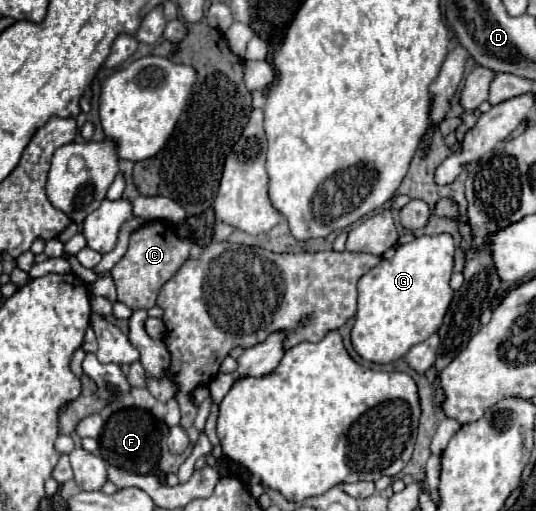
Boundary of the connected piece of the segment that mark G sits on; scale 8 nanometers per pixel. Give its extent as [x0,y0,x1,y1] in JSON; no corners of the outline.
[352,234,454,364]

